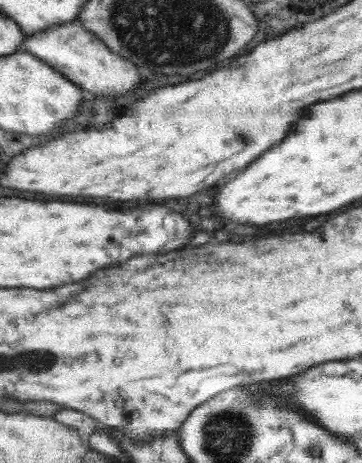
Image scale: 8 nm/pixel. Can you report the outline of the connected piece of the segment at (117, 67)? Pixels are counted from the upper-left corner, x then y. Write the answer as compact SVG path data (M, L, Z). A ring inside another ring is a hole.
M79 20L60 23L40 33L33 33L33 36L25 37L21 49L31 52L56 68L67 79L79 85L82 91L85 89L95 95L111 95L111 97L129 95L141 85L142 81L147 80L139 75L137 67L131 61L113 53L94 33L87 31Z

